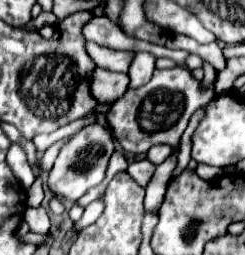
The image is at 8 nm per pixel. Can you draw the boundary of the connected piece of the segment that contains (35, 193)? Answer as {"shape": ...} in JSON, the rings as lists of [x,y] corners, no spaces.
{"shape":[[[36,176],[34,183],[26,190],[26,204],[30,207],[39,207],[43,198],[42,176]]]}

